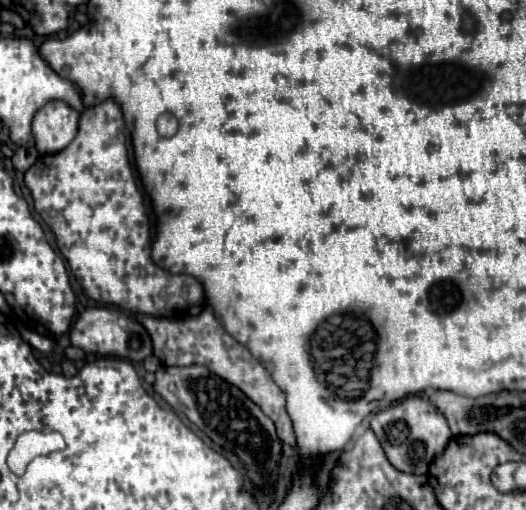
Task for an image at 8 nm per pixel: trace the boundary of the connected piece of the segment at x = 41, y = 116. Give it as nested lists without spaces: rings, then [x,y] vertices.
[[[62,100],[48,102],[36,112],[32,134],[40,154],[56,154],[64,150],[76,136],[80,114]]]

